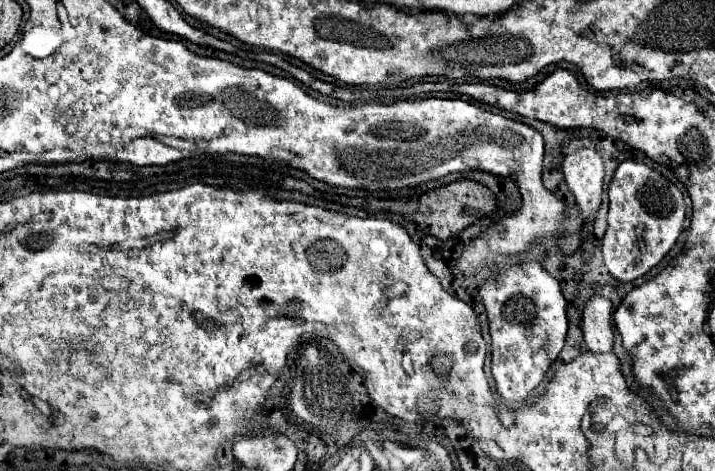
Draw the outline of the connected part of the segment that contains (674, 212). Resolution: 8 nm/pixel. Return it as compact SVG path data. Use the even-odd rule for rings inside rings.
M625 160L619 164L619 168L613 174L613 180L609 184L609 220L607 220L607 232L603 236L601 252L607 270L611 270L611 276L621 282L633 282L635 278L647 274L653 266L657 266L665 254L673 248L677 242L683 222L685 222L685 202L683 194L675 186L663 186L663 178L659 172L651 170L645 164L637 164L633 160ZM645 224L645 244L647 244L647 256L639 252L637 248L637 236L635 226Z

